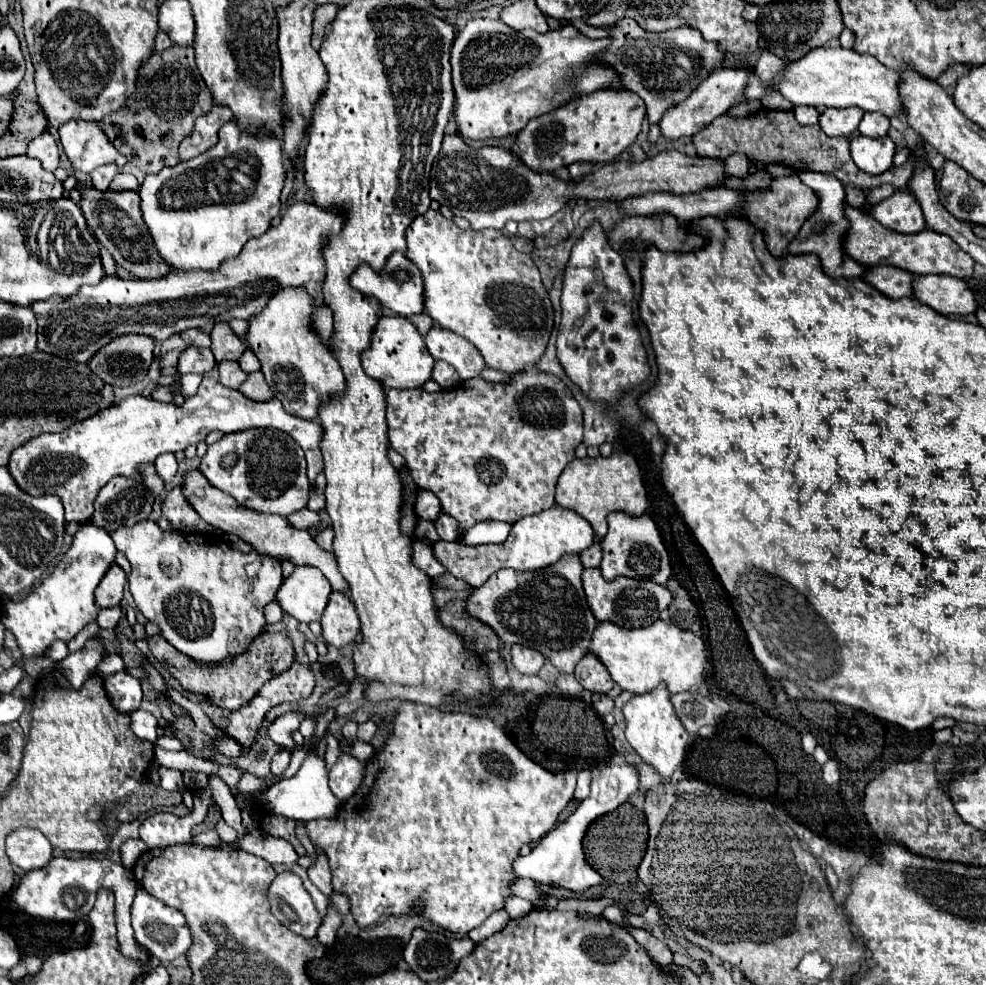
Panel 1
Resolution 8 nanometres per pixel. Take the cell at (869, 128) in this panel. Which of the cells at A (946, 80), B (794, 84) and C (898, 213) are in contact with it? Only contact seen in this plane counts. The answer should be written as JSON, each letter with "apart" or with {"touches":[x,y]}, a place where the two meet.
{"A":"apart","B":{"touches":[880,112]},"C":"apart"}

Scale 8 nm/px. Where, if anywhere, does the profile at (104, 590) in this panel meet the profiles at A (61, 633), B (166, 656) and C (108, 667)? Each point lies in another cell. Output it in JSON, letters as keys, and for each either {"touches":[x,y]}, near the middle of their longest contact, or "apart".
{"A":{"touches":[98,583]},"B":"apart","C":"apart"}

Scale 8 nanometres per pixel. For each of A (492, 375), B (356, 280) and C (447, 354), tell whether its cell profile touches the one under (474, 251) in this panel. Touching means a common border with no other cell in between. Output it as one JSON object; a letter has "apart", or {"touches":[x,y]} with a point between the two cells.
{"A":{"touches":[498,369]},"B":{"touches":[421,277]},"C":{"touches":[465,339]}}

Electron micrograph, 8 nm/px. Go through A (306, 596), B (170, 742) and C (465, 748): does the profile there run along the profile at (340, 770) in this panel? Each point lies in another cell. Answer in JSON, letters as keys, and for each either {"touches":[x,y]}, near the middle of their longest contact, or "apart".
{"A":"apart","B":"apart","C":{"touches":[359,784]}}

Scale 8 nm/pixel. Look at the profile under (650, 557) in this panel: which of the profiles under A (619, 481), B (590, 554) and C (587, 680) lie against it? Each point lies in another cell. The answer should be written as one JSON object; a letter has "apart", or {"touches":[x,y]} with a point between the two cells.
{"A":{"touches":[621,511]},"B":{"touches":[602,553]},"C":"apart"}

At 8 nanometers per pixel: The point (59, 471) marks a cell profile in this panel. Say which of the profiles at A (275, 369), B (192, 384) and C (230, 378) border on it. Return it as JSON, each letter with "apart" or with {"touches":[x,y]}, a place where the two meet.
{"A":{"touches":[290,413]},"B":{"touches":[197,389]},"C":{"touches":[224,385]}}

